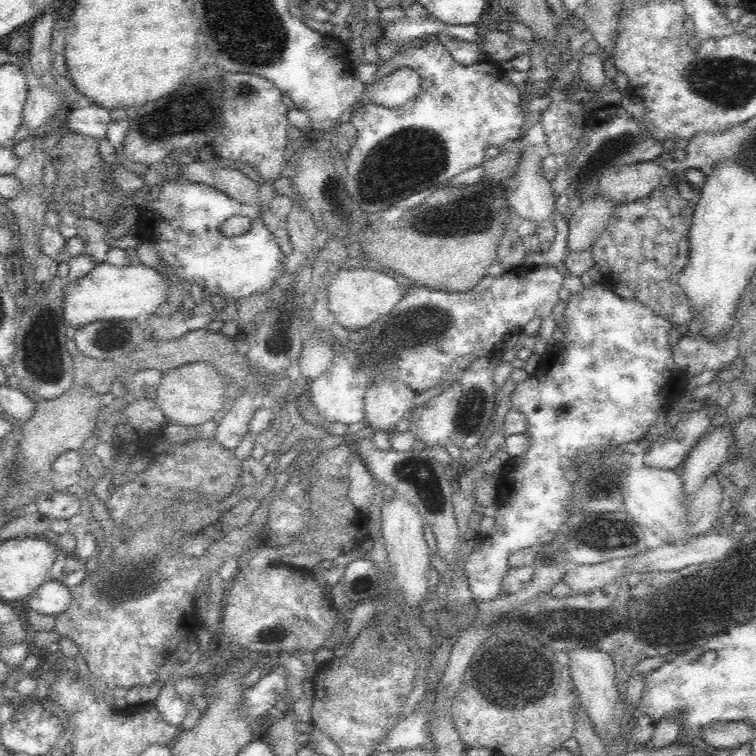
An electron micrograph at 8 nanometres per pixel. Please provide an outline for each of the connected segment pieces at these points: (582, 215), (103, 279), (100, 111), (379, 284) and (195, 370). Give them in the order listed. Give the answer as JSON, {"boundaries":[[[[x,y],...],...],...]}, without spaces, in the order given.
{"boundaries":[[[[594,197],[581,202],[571,213],[567,248],[569,252],[580,252],[592,248],[596,240],[604,238],[605,231],[612,216],[614,204]]],[[[96,263],[94,268],[76,280],[66,279],[64,290],[64,321],[66,326],[80,328],[89,322],[128,321],[145,319],[166,300],[168,287],[164,275],[158,269],[143,263],[114,266],[110,263]]],[[[85,102],[70,111],[65,125],[71,132],[103,140],[107,138],[107,128],[110,122],[110,111]]],[[[354,268],[337,270],[328,284],[328,304],[338,323],[346,331],[357,331],[388,314],[402,298],[402,286],[394,280],[394,275],[384,274],[376,268]]],[[[188,363],[163,373],[154,401],[174,426],[196,430],[208,420],[222,420],[222,406],[226,402],[228,384],[227,378],[221,376],[212,363]]]]}

